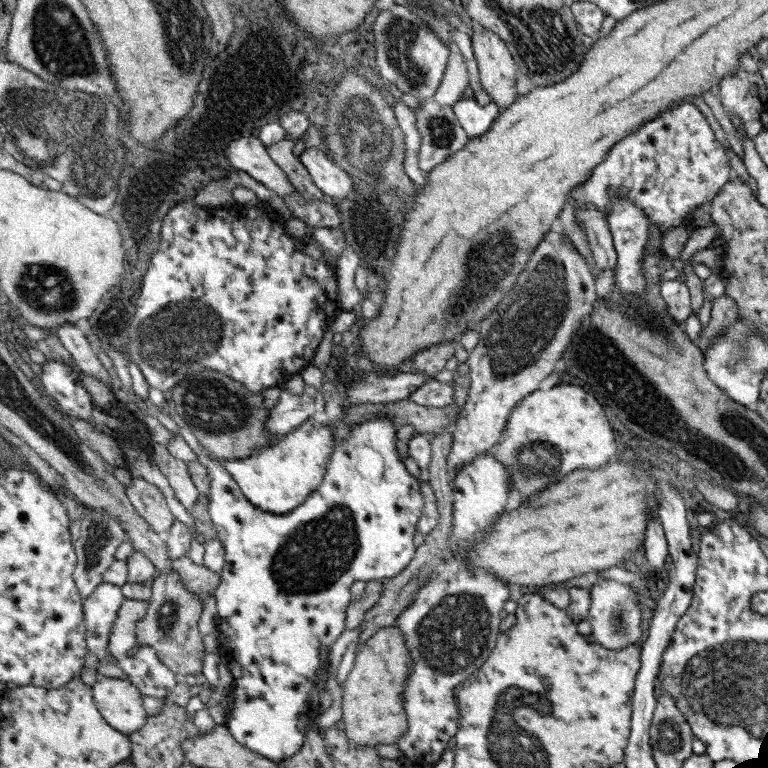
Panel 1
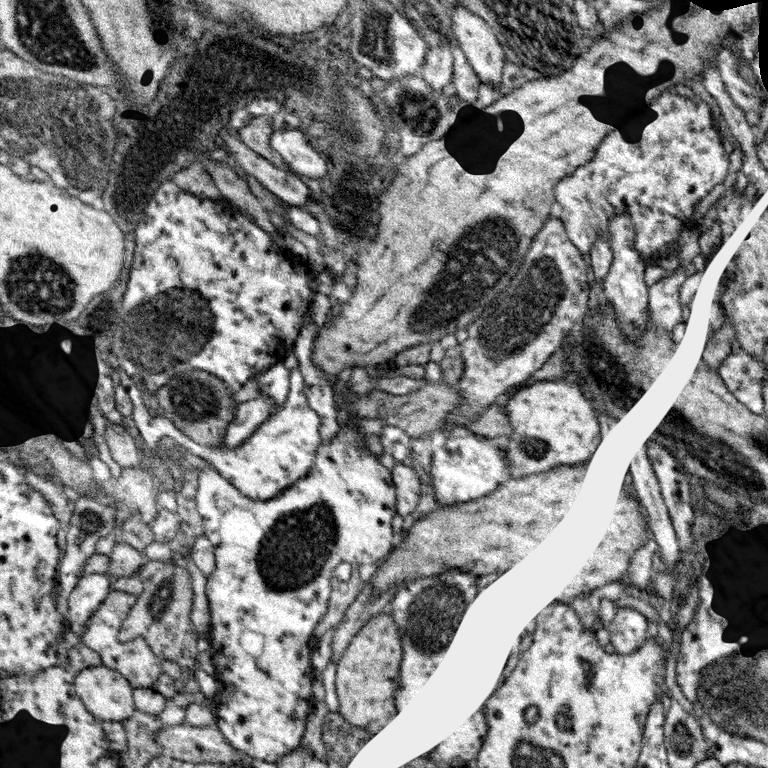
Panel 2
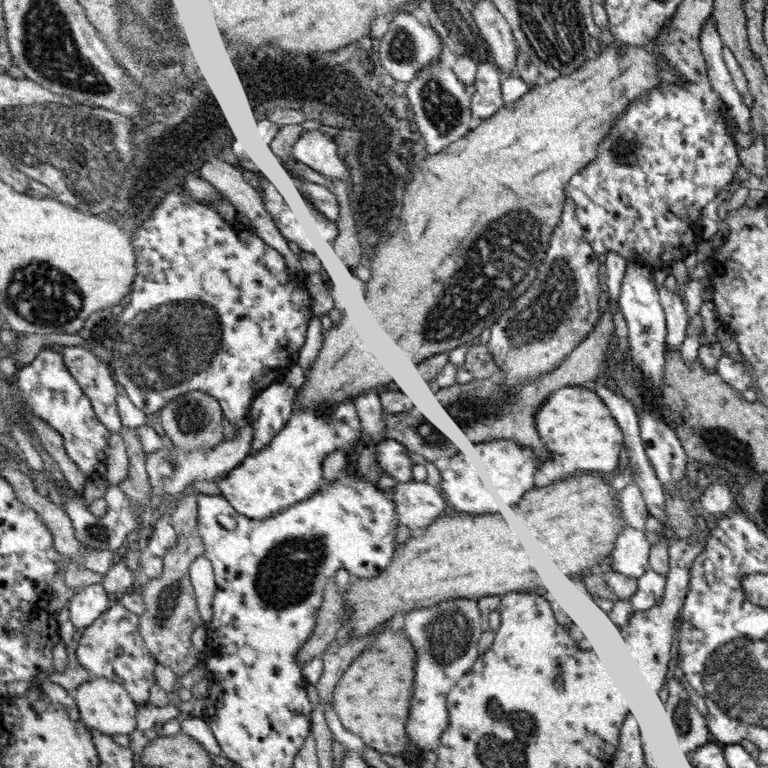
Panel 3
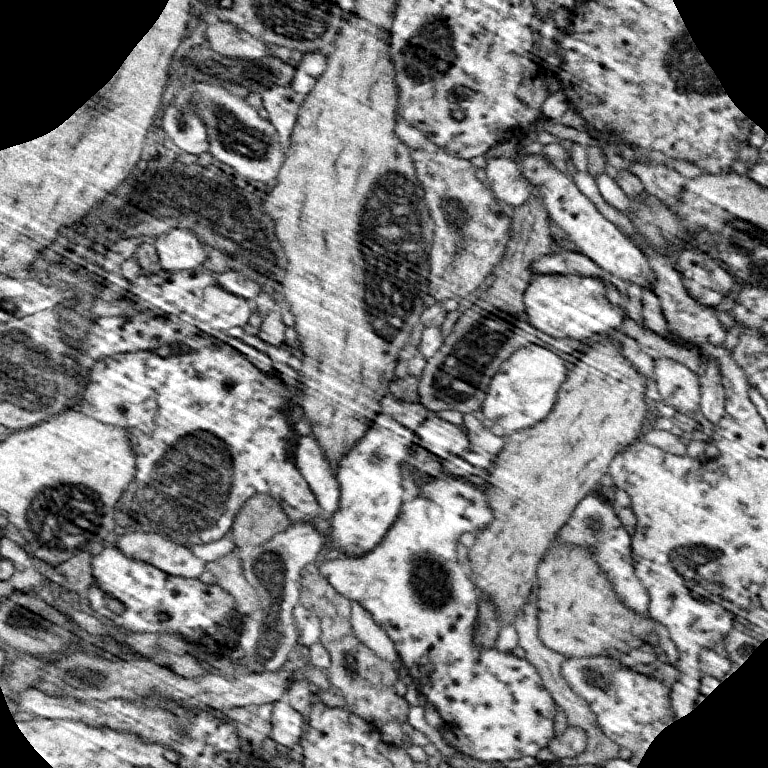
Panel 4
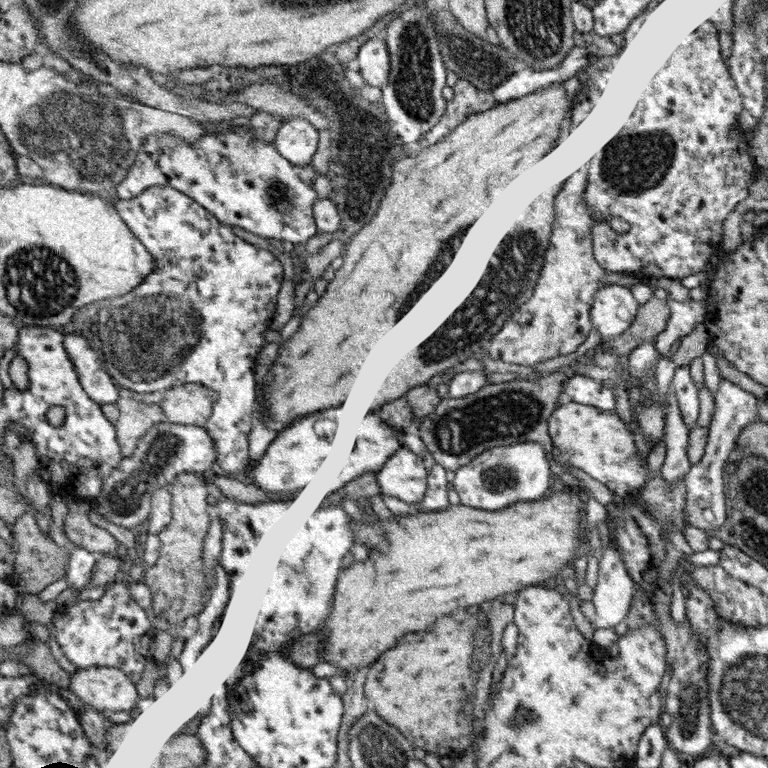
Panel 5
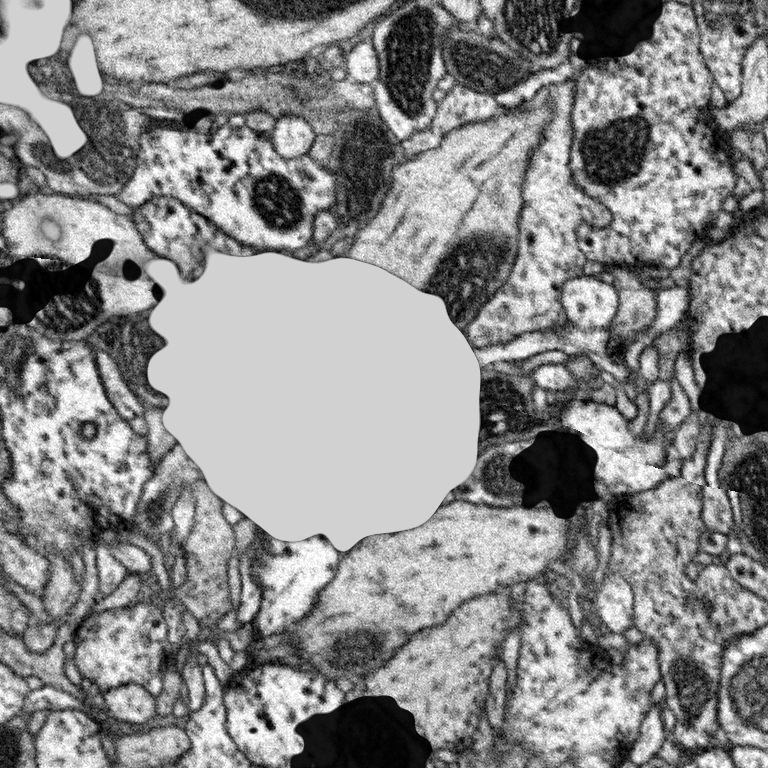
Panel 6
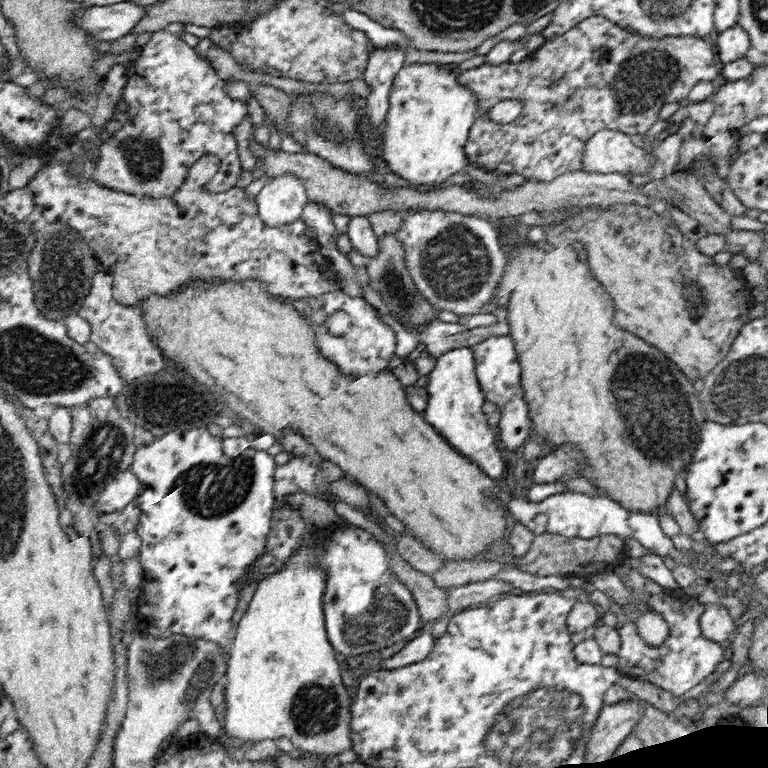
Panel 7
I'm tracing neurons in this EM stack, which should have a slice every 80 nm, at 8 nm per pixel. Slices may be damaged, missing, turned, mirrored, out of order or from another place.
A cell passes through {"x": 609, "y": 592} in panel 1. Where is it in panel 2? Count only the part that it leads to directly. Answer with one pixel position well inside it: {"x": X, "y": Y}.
{"x": 628, "y": 630}

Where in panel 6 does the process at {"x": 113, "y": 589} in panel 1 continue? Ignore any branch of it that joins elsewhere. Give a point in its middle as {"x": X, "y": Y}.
{"x": 112, "y": 573}

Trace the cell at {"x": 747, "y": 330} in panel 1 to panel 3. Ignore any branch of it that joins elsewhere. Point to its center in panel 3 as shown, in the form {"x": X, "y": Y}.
{"x": 735, "y": 374}

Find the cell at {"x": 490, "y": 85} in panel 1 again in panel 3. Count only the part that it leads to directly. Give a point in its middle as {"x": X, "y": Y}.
{"x": 505, "y": 49}

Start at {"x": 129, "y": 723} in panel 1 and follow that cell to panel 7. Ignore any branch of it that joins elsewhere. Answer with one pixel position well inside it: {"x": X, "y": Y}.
{"x": 717, "y": 622}

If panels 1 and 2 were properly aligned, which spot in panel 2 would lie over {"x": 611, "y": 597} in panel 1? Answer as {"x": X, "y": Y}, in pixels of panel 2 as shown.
{"x": 627, "y": 608}

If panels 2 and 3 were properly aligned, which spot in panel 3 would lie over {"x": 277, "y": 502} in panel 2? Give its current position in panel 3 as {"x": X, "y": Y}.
{"x": 275, "y": 522}

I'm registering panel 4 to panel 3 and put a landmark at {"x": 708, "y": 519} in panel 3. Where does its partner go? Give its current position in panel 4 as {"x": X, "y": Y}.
{"x": 717, "y": 305}

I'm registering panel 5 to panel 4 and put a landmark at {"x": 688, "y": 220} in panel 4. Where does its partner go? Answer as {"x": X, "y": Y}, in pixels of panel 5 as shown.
{"x": 727, "y": 443}

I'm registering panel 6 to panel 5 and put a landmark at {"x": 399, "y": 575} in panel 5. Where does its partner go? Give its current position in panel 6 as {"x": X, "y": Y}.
{"x": 400, "y": 572}

